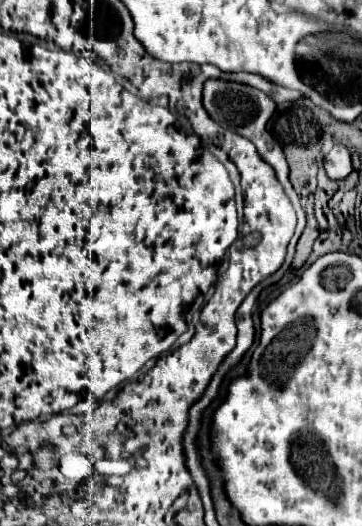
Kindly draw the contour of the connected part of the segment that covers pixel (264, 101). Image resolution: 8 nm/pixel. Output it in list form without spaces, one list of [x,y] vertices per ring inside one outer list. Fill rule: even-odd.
[[[207,80],[205,82],[205,88],[203,88],[203,106],[205,110],[209,112],[209,116],[223,128],[231,130],[231,132],[237,132],[245,138],[249,138],[255,146],[257,146],[257,152],[259,156],[275,170],[277,174],[277,180],[281,182],[281,186],[285,188],[287,196],[291,198],[295,210],[297,210],[297,228],[295,228],[295,236],[291,238],[289,242],[289,248],[287,248],[287,258],[285,258],[285,264],[281,266],[283,270],[287,270],[291,266],[291,260],[293,260],[293,244],[299,240],[301,232],[303,232],[303,226],[305,226],[305,212],[299,204],[299,198],[289,182],[289,170],[287,170],[287,162],[285,162],[285,154],[283,154],[283,148],[279,146],[277,140],[271,138],[271,134],[265,130],[265,124],[267,120],[271,118],[271,114],[275,112],[275,102],[261,90],[253,88],[253,86],[247,86],[247,84],[239,84],[239,82],[225,82],[225,80]]]

